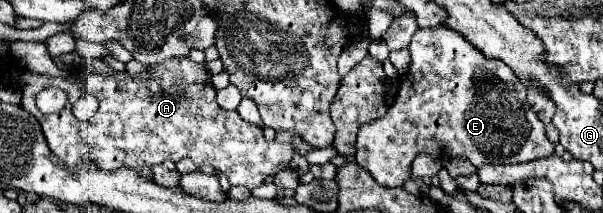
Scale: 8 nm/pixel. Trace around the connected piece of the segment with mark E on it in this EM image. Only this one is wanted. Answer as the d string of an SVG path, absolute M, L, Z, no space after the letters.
M445 26L419 28L413 34L409 52L409 84L399 88L399 96L403 94L403 100L395 100L383 118L363 124L357 134L355 160L369 170L381 186L401 186L411 176L411 160L417 154L429 154L433 158L461 156L477 168L485 164L521 164L553 154L555 146L547 140L543 122L535 116L527 102L527 88L509 66L499 60L485 58L459 32Z

